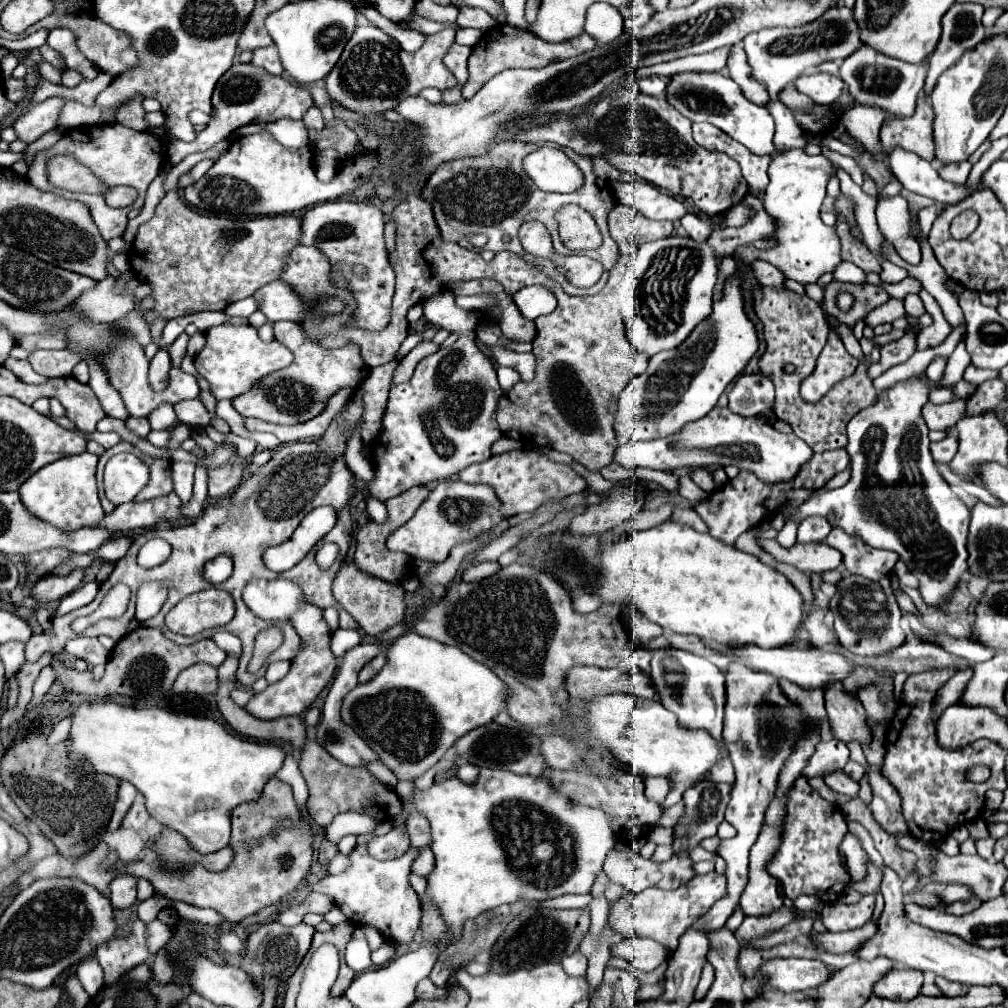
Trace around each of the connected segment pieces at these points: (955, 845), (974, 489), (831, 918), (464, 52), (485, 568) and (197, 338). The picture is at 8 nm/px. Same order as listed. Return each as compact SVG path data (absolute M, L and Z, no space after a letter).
M948 835L941 841L939 849L949 856L956 856L960 853L960 844L951 835Z
M937 464L937 468L939 468L939 472L943 474L943 478L947 480L947 484L951 486L951 490L953 490L969 508L971 508L977 500L981 500L981 502L985 502L985 504L991 504L991 506L1005 506L999 498L991 496L991 492L987 492L987 488L981 488L979 484L973 484L973 482L969 482L969 480L965 480L965 478L953 474L953 472L949 470L949 464Z
M875 894L863 896L857 904L845 904L841 900L825 903L821 920L829 932L843 932L863 926L873 916Z
M453 44L453 46L447 50L447 58L445 58L445 62L443 62L461 85L468 80L467 62L471 52L472 48L468 46Z
M479 562L479 564L473 564L465 570L463 574L463 580L467 582L475 582L475 580L483 580L487 576L493 576L495 572L499 572L499 562Z
M197 332L197 334L193 334L193 336L190 336L188 342L187 353L192 357L197 356L203 349L205 343L206 343L205 333Z

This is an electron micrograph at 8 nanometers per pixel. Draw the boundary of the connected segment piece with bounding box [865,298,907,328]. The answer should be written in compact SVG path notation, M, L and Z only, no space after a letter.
M890 298L885 304L872 310L865 318L865 322L872 328L882 323L892 323L898 318L905 318L907 312L902 300Z

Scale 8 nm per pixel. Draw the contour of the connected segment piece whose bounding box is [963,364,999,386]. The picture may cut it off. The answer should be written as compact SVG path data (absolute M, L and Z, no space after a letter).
M969 364L969 366L967 366L967 370L963 372L963 378L965 378L967 382L973 382L973 384L977 384L977 386L979 386L979 382L985 382L985 380L993 380L993 378L997 378L997 376L999 376L999 372L981 370L981 368L975 368L973 364Z

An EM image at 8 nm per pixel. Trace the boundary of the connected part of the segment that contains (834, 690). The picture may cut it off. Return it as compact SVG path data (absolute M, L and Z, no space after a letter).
M831 684L825 688L825 706L829 714L829 728L833 736L845 744L871 742L871 726L863 704L845 694L843 684Z

